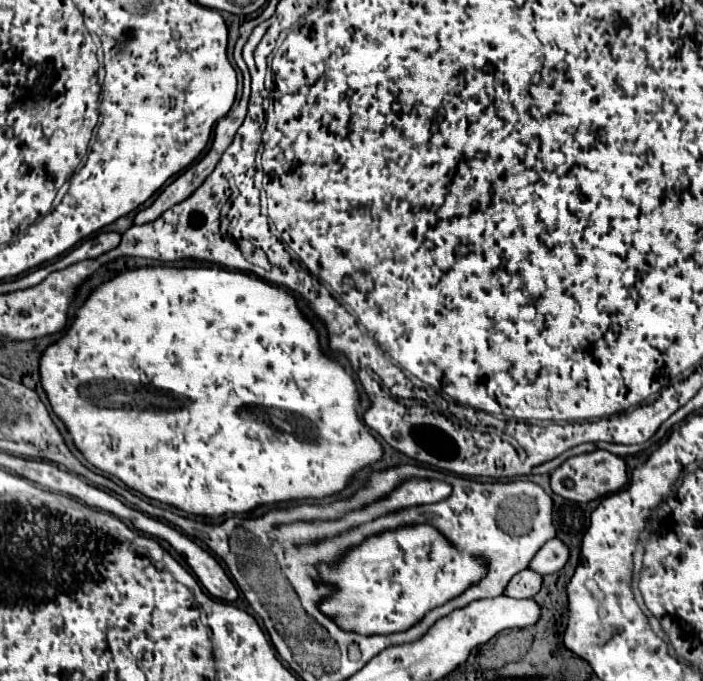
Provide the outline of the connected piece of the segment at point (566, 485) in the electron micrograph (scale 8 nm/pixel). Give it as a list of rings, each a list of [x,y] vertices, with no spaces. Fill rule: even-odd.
[[[592,451],[592,453],[584,453],[584,455],[576,455],[566,459],[556,471],[552,471],[550,475],[550,489],[552,493],[570,499],[570,501],[594,501],[598,497],[604,497],[608,493],[616,493],[620,491],[628,481],[626,475],[626,463],[624,459],[620,459],[618,455],[612,455],[608,451]]]

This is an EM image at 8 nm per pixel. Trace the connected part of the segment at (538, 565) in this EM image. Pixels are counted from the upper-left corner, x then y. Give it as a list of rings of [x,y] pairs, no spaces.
[[[550,539],[528,563],[528,569],[532,569],[538,575],[556,573],[564,567],[568,561],[568,547],[560,539]]]

